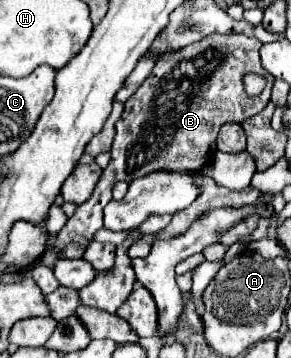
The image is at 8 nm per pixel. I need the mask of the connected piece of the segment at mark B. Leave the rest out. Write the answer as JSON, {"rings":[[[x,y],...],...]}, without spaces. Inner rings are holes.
{"rings":[[[213,34],[207,36],[205,40],[193,44],[189,48],[189,56],[181,58],[181,52],[171,52],[167,58],[167,52],[155,62],[155,68],[151,72],[151,76],[139,86],[139,90],[125,102],[125,110],[123,116],[117,120],[115,124],[115,140],[113,140],[113,148],[111,148],[111,162],[109,166],[103,170],[93,196],[77,206],[75,214],[67,220],[67,224],[63,226],[63,230],[57,234],[55,240],[55,248],[61,250],[71,242],[77,242],[81,246],[87,246],[95,232],[99,228],[103,228],[103,208],[105,204],[111,200],[111,188],[115,182],[125,180],[131,182],[137,176],[145,176],[153,170],[191,170],[191,168],[201,168],[209,156],[213,156],[213,152],[217,150],[215,140],[217,140],[217,132],[225,122],[243,122],[247,118],[251,118],[261,112],[271,100],[271,91],[275,78],[267,74],[267,70],[261,66],[259,60],[259,48],[263,44],[257,38],[249,38],[243,34]],[[245,74],[259,74],[267,80],[263,92],[258,96],[247,96],[245,94],[245,86],[243,86],[243,76]],[[151,122],[151,130],[145,130],[145,124]]]}

